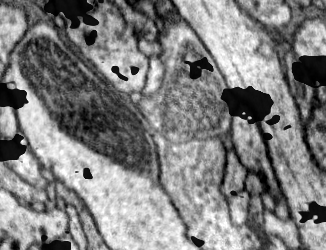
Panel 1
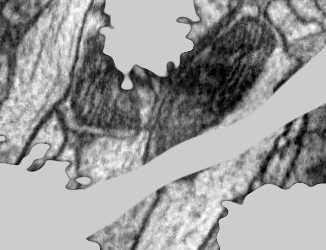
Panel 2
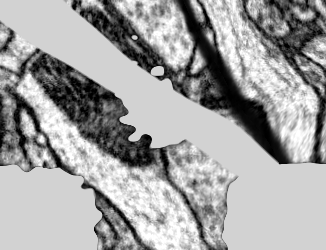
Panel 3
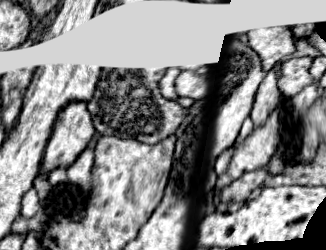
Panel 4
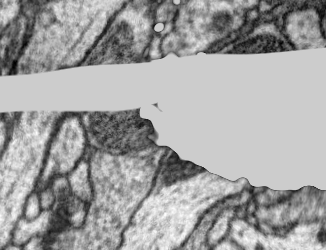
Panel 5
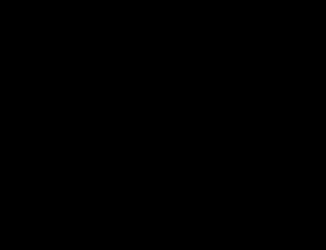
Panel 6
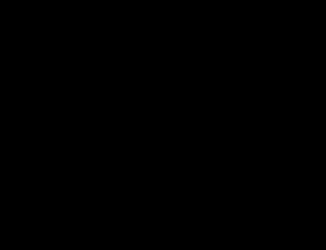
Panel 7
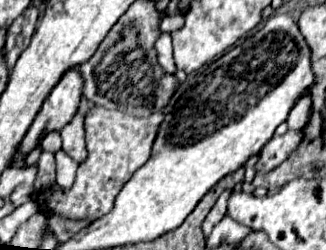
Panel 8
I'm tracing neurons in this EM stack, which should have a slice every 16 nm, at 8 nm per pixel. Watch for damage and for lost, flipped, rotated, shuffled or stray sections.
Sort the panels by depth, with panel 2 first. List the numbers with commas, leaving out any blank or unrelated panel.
2, 3, 8, 1, 5, 4

